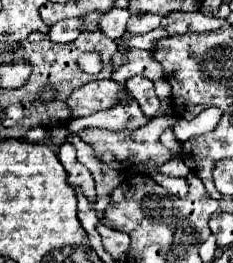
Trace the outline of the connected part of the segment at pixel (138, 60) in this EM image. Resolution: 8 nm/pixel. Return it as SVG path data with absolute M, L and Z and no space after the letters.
M131 50L129 52L129 64L121 66L111 78L119 80L119 82L125 82L133 74L147 74L147 78L153 80L153 82L163 78L161 66L155 60L151 60L149 52L143 52L143 50Z

